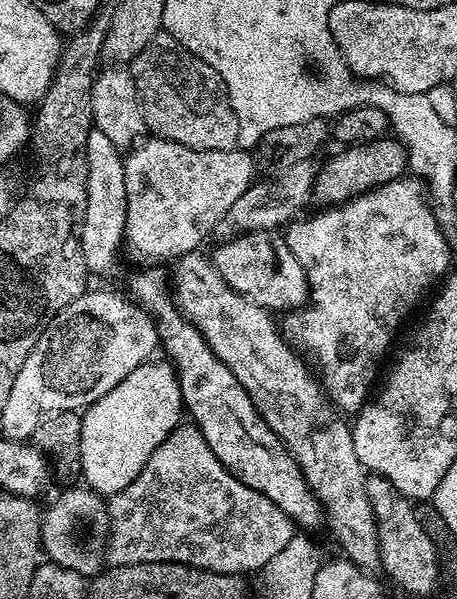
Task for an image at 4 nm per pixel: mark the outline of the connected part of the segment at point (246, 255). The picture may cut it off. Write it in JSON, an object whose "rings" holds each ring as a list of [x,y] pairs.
{"rings":[[[261,231],[244,232],[231,237],[211,255],[216,271],[235,291],[266,311],[289,311],[304,306],[310,298],[310,287],[303,266],[291,251],[277,249],[270,234]]]}

